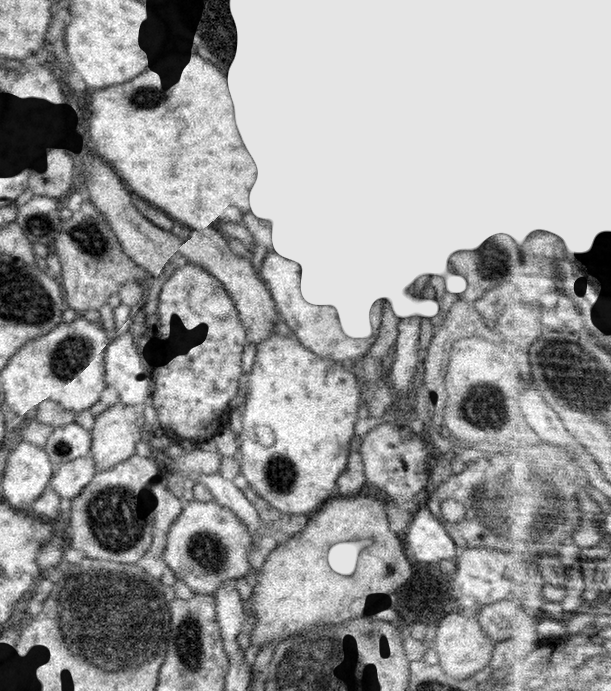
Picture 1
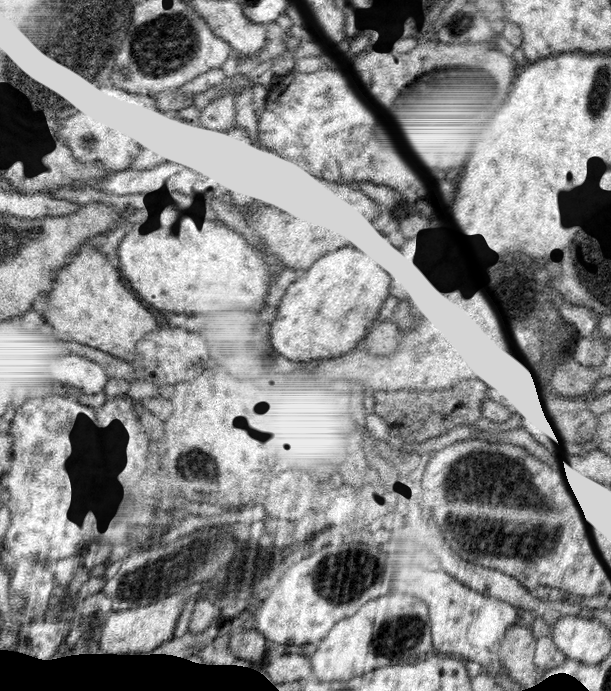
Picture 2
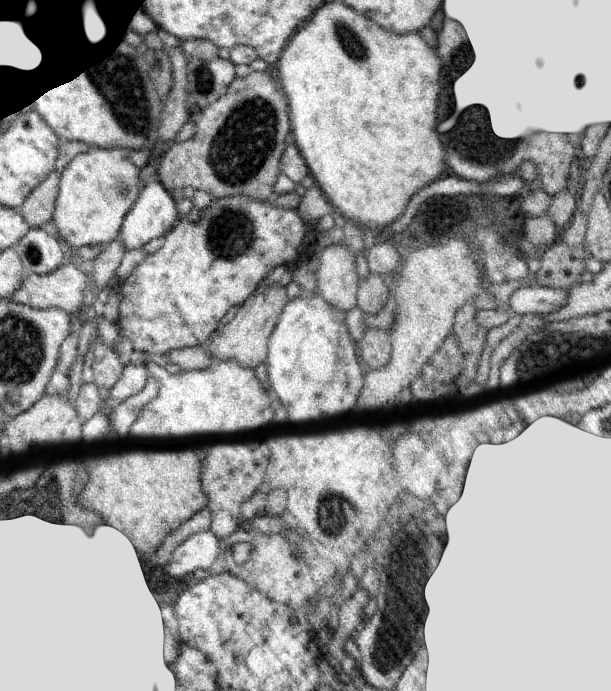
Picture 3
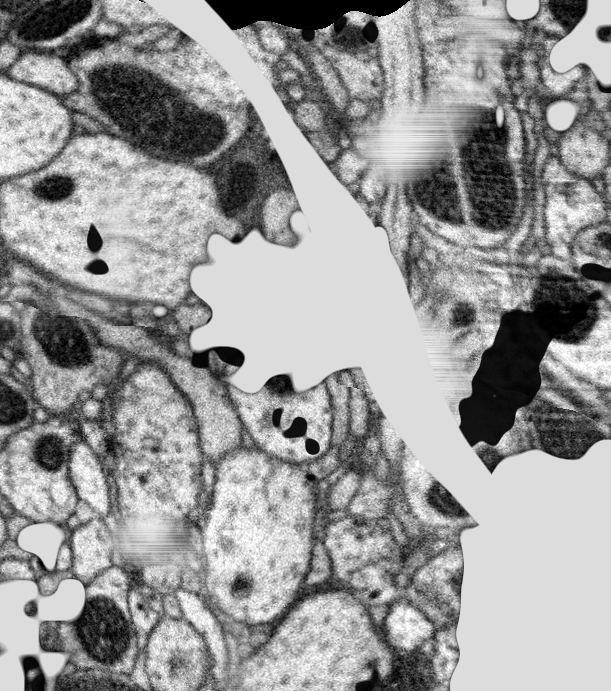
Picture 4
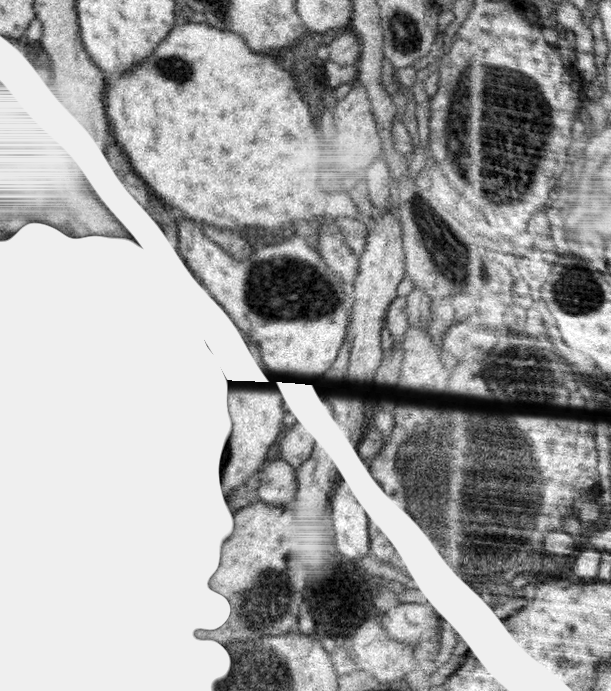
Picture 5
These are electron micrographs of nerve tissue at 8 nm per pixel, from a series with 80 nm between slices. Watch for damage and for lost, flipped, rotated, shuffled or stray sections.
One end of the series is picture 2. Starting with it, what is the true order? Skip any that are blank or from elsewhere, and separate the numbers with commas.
2, 3, 4, 1, 5

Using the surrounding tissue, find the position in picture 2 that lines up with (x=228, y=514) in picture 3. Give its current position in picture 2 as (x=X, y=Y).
(x=131, y=381)

